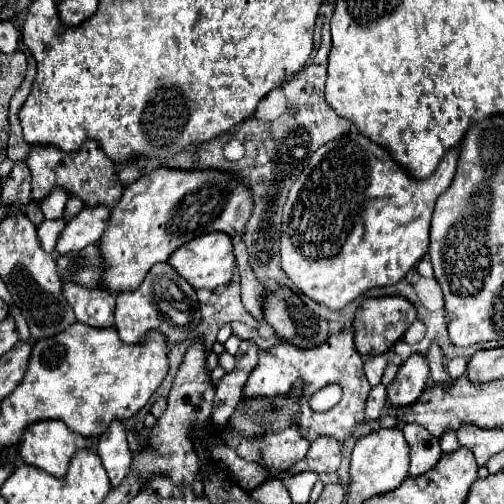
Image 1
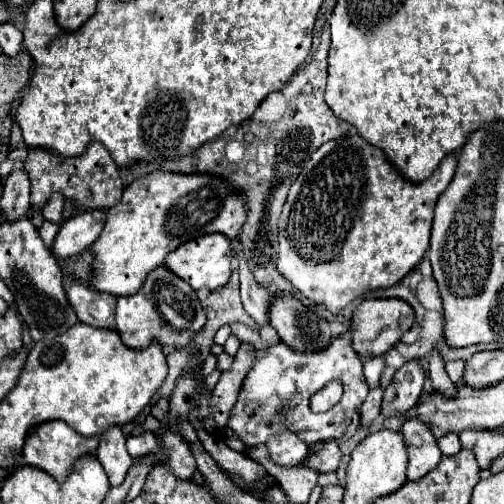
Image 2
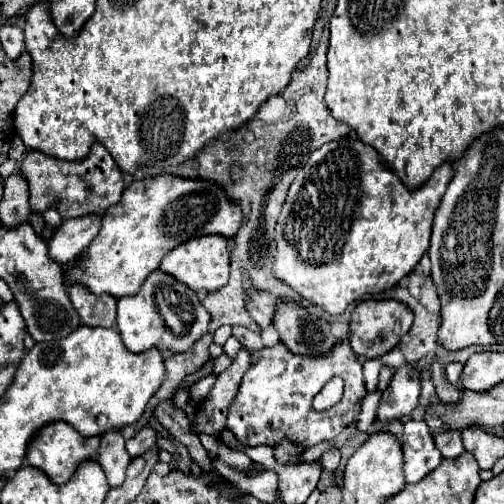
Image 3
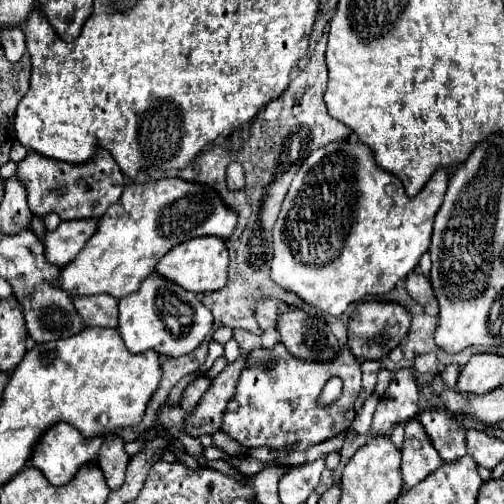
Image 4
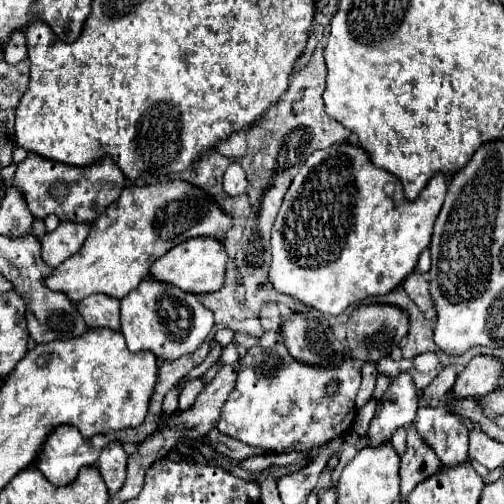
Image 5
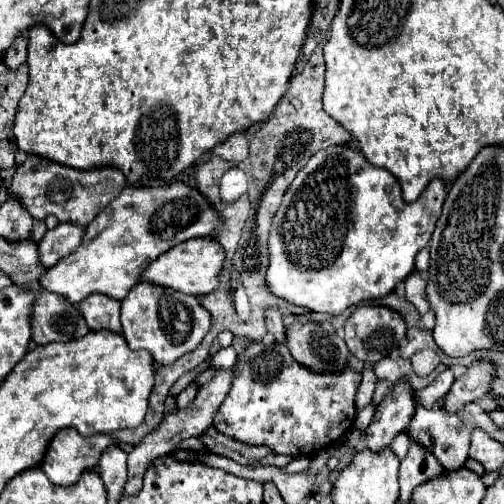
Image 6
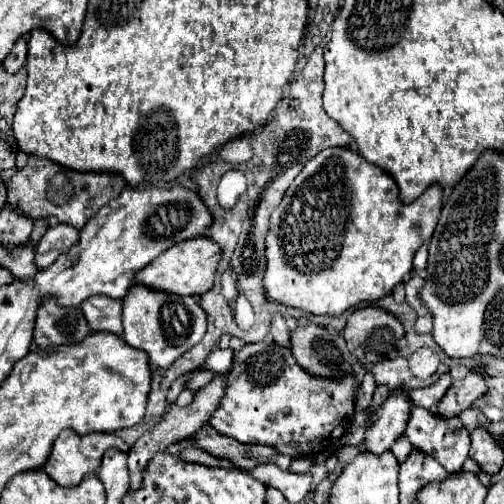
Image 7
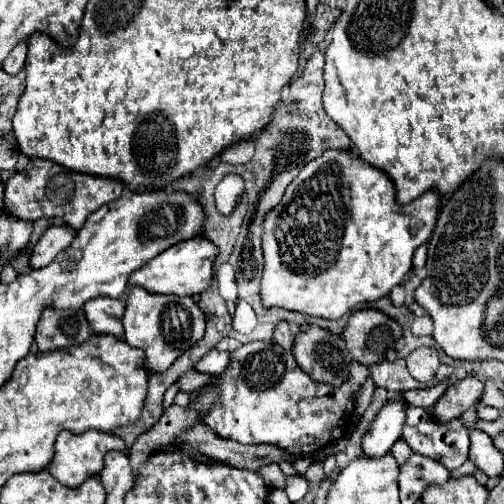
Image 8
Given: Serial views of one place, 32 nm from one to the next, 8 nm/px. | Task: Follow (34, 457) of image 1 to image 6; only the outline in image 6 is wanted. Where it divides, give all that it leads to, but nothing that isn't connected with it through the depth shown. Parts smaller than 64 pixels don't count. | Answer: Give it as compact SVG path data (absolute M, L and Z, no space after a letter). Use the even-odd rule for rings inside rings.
M64 428L62 432L58 432L54 436L54 440L50 442L48 446L48 452L40 464L40 468L46 472L46 476L54 482L54 484L60 484L60 486L72 486L80 480L80 476L84 472L90 472L98 466L98 460L102 456L102 452L110 446L110 444L116 444L120 446L122 450L126 450L126 442L120 442L116 440L114 436L110 434L92 434L92 436L80 436L74 428Z

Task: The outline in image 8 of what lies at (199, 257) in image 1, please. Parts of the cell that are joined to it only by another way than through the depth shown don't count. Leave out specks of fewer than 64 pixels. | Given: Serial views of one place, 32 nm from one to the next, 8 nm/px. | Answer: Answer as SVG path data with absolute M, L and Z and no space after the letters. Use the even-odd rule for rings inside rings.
M190 238L180 244L174 244L160 252L156 258L146 262L142 268L130 274L128 284L140 286L152 294L174 294L174 296L192 296L208 290L212 284L214 274L214 260L216 260L216 246L206 238Z

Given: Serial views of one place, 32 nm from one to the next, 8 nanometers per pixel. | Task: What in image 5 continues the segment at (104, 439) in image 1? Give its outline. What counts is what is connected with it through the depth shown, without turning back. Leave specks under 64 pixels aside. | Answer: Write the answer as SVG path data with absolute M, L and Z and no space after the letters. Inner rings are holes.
M112 440L98 460L98 472L102 474L110 498L116 496L116 492L124 486L126 480L126 458L128 454L122 448L122 442Z

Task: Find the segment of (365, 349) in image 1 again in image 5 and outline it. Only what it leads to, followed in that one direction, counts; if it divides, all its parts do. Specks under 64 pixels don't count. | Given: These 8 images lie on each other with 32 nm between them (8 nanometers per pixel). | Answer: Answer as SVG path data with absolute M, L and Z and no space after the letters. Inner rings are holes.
M362 304L350 314L346 322L346 344L354 358L362 362L378 362L380 358L388 356L394 346L400 344L406 332L408 318L404 312L400 312L400 308L388 308L388 304Z

